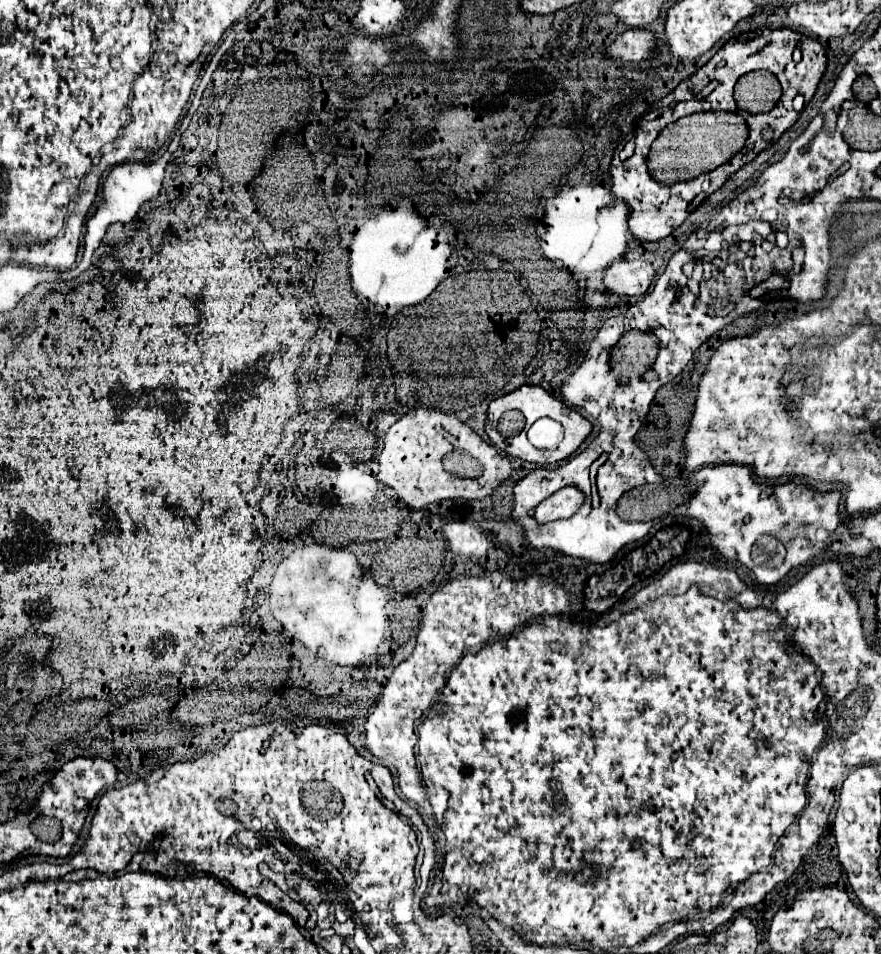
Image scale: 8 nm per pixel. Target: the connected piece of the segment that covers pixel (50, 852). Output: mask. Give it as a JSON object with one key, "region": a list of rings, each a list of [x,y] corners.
{"region":[[[74,758],[70,762],[66,762],[52,778],[52,782],[44,784],[42,794],[38,798],[38,804],[34,808],[32,814],[24,814],[24,816],[38,816],[38,814],[46,814],[46,816],[56,816],[62,822],[62,838],[58,842],[40,842],[34,836],[34,854],[44,854],[44,856],[54,856],[54,858],[66,858],[80,834],[80,828],[88,816],[88,808],[90,802],[96,798],[96,794],[108,786],[112,786],[116,782],[116,766],[104,758]]]}

